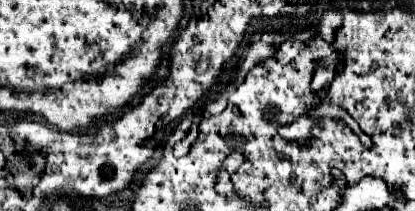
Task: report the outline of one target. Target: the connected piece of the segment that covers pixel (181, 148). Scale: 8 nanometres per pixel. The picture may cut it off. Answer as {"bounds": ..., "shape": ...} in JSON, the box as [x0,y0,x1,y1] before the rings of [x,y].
{"bounds":[173,122,198,158],"shape":[[[198,122],[193,123],[189,134],[183,140],[174,145],[173,154],[176,158],[180,158],[188,154],[191,144],[193,144],[197,138],[198,128]]]}

